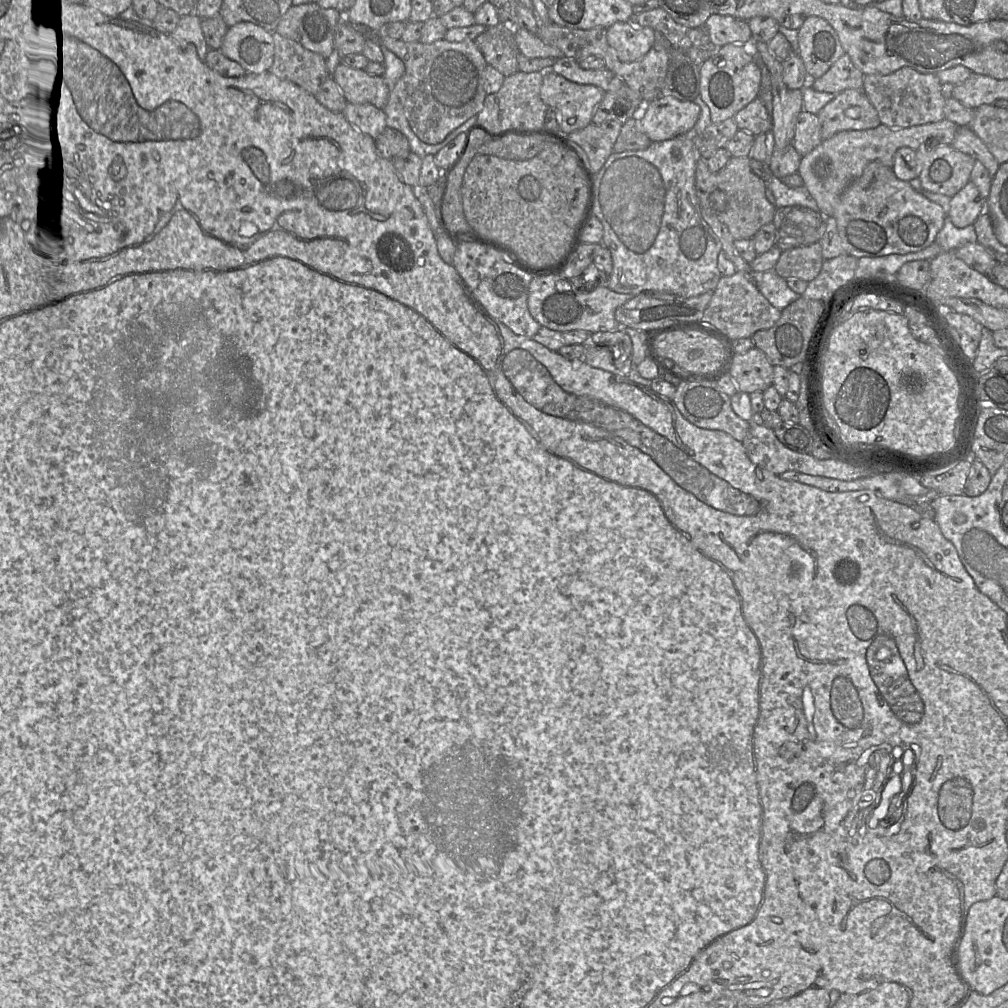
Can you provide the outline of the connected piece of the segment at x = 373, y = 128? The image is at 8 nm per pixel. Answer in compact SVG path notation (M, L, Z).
M347 103L342 114L355 128L374 139L387 127L386 114L372 104Z

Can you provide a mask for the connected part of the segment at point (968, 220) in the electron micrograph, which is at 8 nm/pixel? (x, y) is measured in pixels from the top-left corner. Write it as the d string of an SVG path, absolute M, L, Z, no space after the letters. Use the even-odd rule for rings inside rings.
M969 181L951 197L948 218L957 228L972 225L986 210L986 200L980 194L977 186Z

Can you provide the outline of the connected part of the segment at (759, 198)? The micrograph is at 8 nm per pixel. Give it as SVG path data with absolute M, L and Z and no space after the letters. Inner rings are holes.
M699 157L696 163L695 185L700 206L716 216L729 229L735 240L751 239L765 224L773 221L776 206L766 198L766 183L754 174L750 168L750 157L731 157L727 164L719 171L712 172L704 159Z

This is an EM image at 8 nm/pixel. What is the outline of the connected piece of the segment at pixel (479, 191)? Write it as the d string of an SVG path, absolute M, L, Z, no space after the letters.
M551 140L541 152L528 160L477 154L467 166L462 181L463 211L473 232L507 244L532 266L553 264L564 255L581 218L586 199L586 179L574 154Z

